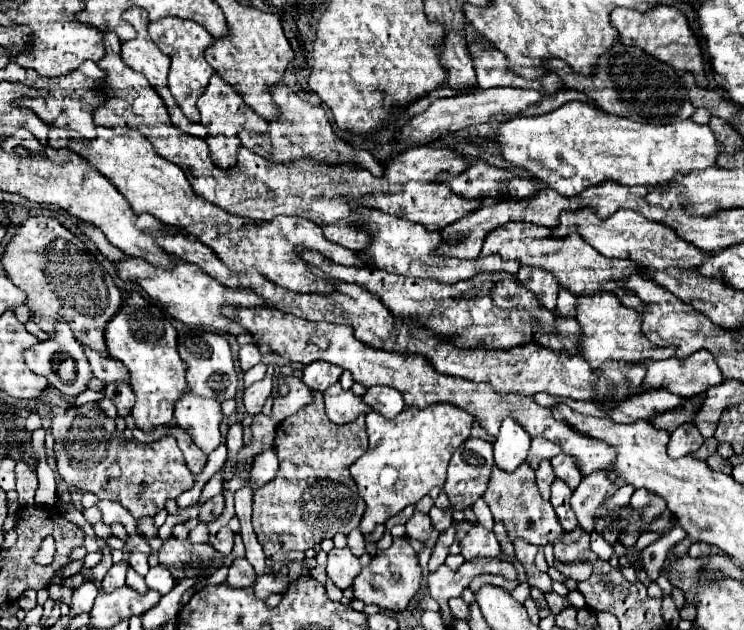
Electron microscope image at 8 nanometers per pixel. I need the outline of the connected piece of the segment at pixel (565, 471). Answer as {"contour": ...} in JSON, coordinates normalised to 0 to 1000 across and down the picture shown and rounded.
{"contour":[[[754,717],[751,724],[746,724],[746,727],[741,730],[741,737],[743,737],[746,756],[754,759],[757,765],[762,765],[762,768],[773,778],[776,768],[781,765],[781,759],[784,759],[784,752],[781,752],[781,746],[778,746],[778,740],[776,740],[776,730],[773,730],[770,724],[762,724],[762,721]]]}

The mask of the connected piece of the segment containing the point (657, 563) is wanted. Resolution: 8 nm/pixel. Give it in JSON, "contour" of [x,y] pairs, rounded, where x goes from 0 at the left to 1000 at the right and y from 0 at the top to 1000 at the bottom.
{"contour":[[[907,835],[863,875],[863,894],[875,924],[880,924],[886,916],[898,873],[922,851],[922,844],[914,835]]]}

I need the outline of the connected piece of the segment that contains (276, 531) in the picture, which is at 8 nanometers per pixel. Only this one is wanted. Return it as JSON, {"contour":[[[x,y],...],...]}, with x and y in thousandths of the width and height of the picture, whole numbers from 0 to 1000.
{"contour":[[[421,619],[421,638],[407,644],[394,660],[383,663],[372,676],[370,714],[375,727],[375,752],[348,775],[340,787],[340,838],[348,863],[356,873],[356,883],[386,879],[386,876],[410,876],[423,870],[431,857],[448,854],[450,848],[469,848],[483,838],[483,829],[491,813],[491,797],[480,781],[480,771],[469,752],[469,740],[493,714],[493,686],[491,686],[491,657],[469,673],[448,673],[437,660],[434,625]]]}

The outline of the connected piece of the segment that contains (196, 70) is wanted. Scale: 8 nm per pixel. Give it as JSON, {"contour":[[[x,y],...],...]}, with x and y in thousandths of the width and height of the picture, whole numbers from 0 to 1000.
{"contour":[[[216,29],[211,35],[200,35],[200,57],[214,73],[216,83],[222,83],[230,92],[230,111],[227,111],[227,143],[235,152],[238,165],[246,171],[246,181],[267,194],[265,178],[265,152],[276,143],[276,133],[281,133],[281,121],[286,117],[286,108],[278,102],[273,79],[286,70],[286,57],[270,44],[270,38],[259,32],[243,32],[243,29]]]}

